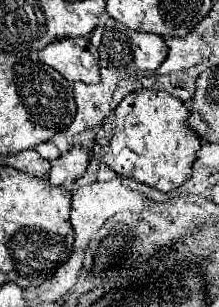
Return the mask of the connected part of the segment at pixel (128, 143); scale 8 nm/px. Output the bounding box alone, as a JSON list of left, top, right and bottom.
[92,89,202,191]

